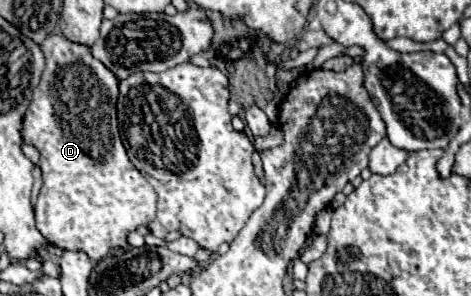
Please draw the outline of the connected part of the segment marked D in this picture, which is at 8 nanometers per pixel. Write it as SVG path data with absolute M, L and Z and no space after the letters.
M49 34L41 42L41 50L47 64L21 124L23 142L35 146L41 154L39 168L43 174L43 188L35 206L37 230L49 244L69 252L85 252L91 262L99 262L111 254L111 250L125 248L129 232L155 220L157 194L145 176L131 164L121 142L115 108L119 78L91 54L89 46L71 42L59 34Z

